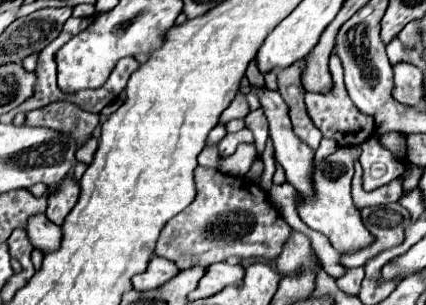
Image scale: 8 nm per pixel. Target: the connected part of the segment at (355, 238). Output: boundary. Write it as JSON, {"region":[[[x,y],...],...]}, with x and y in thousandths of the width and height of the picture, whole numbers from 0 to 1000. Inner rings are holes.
{"region":[[[819,482],[819,489],[791,489],[782,508],[772,508],[754,541],[739,548],[739,639],[744,659],[716,659],[702,679],[707,718],[739,757],[758,764],[772,797],[796,823],[796,830],[833,830],[843,816],[866,810],[880,777],[857,751],[847,725],[843,685],[829,672],[824,652],[824,587],[829,587],[829,541],[847,508],[847,482]]]}

